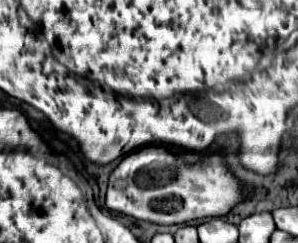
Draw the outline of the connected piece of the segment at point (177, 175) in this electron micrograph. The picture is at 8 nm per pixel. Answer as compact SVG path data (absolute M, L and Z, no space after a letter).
M150 144L128 154L114 168L108 180L106 206L112 212L154 224L184 224L190 220L224 216L244 196L248 196L248 188L226 170L222 156L208 156L202 164L188 166L164 146Z

